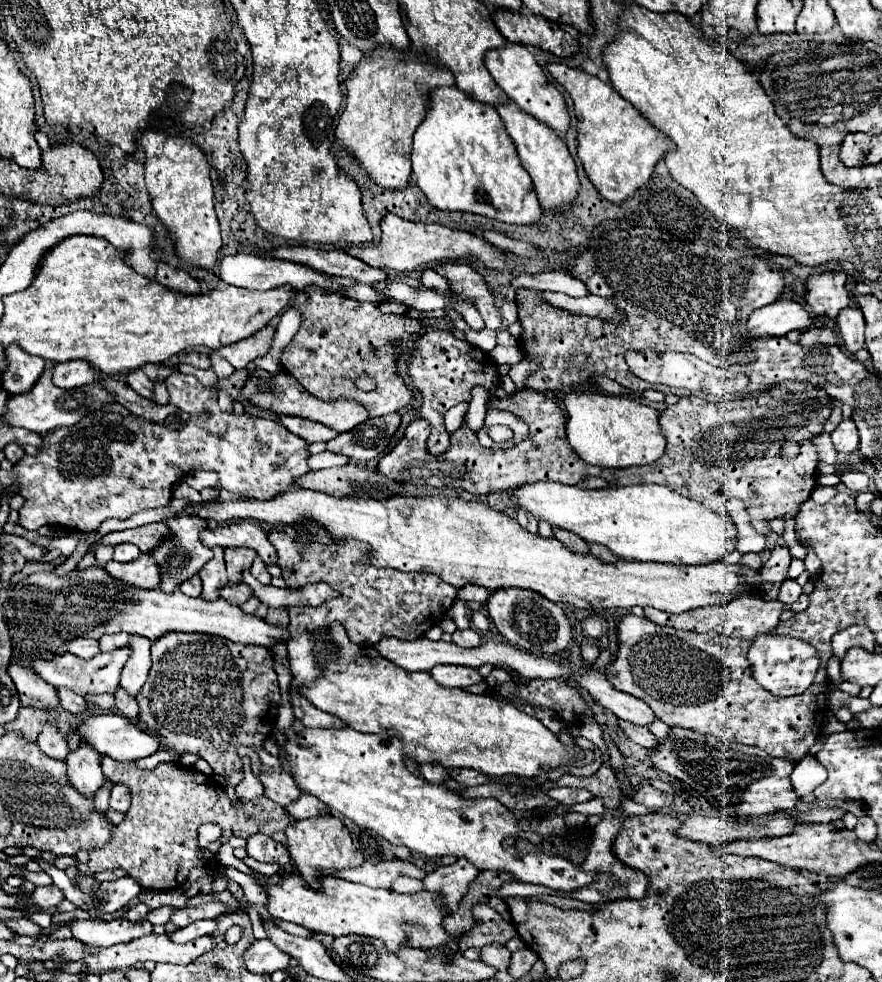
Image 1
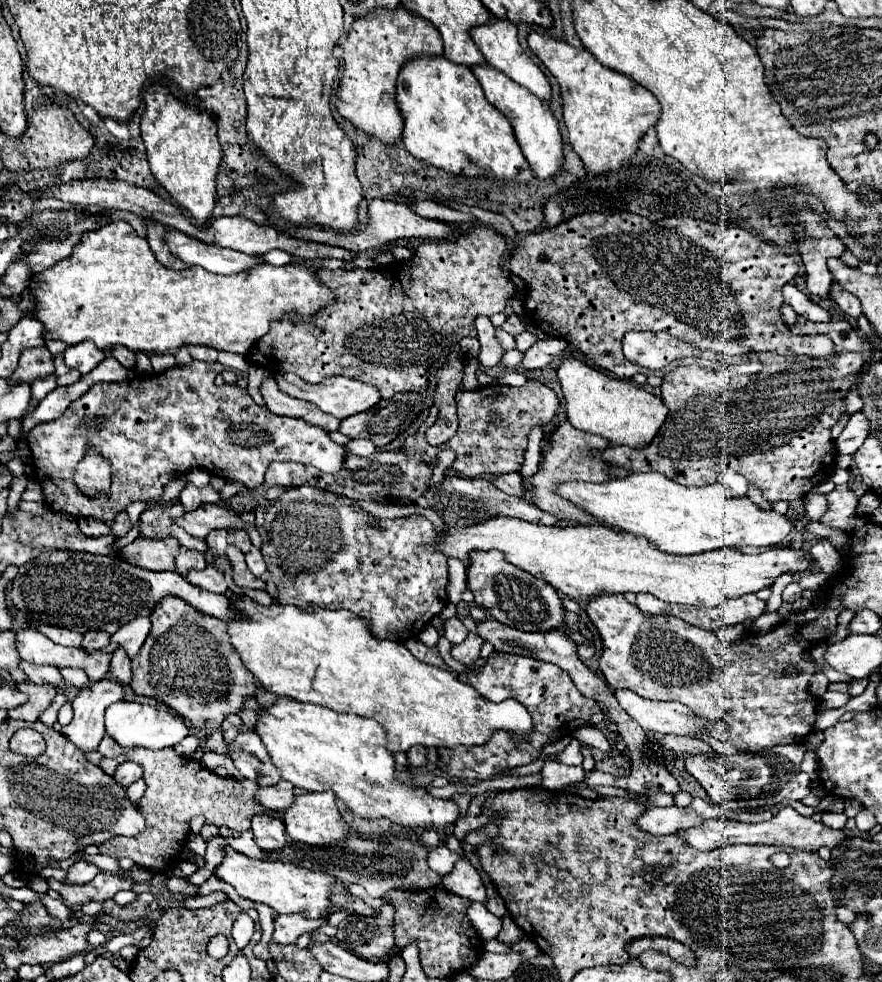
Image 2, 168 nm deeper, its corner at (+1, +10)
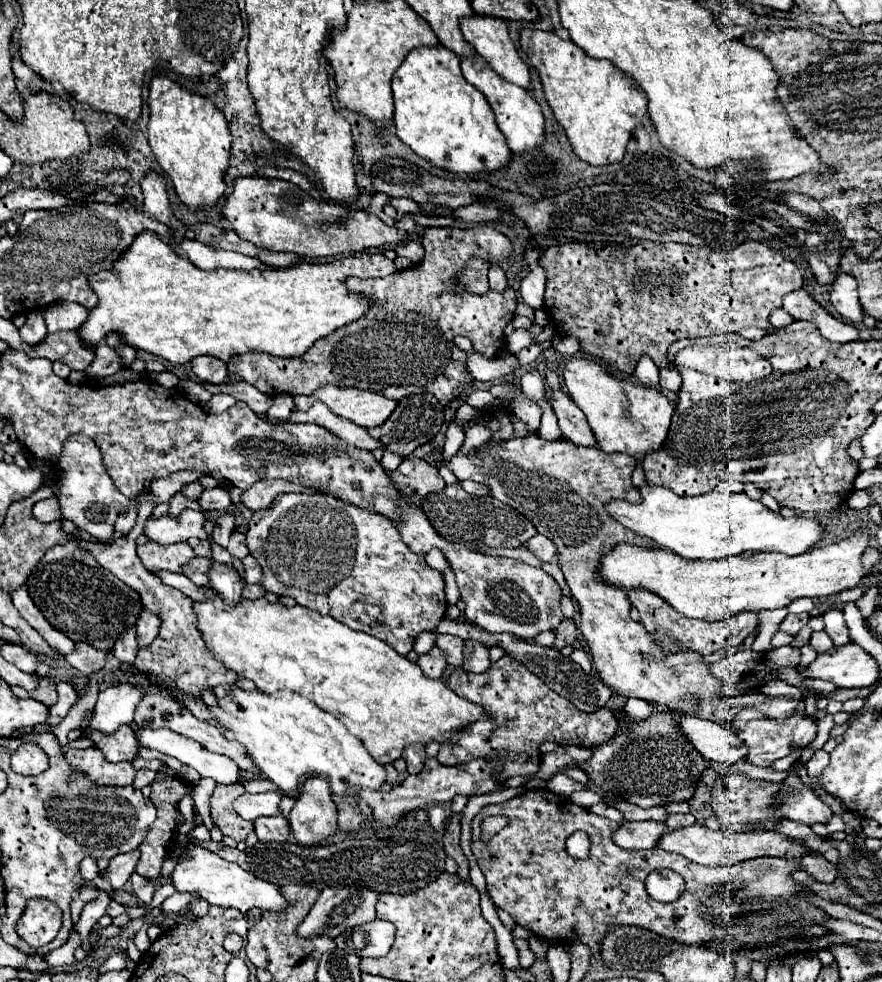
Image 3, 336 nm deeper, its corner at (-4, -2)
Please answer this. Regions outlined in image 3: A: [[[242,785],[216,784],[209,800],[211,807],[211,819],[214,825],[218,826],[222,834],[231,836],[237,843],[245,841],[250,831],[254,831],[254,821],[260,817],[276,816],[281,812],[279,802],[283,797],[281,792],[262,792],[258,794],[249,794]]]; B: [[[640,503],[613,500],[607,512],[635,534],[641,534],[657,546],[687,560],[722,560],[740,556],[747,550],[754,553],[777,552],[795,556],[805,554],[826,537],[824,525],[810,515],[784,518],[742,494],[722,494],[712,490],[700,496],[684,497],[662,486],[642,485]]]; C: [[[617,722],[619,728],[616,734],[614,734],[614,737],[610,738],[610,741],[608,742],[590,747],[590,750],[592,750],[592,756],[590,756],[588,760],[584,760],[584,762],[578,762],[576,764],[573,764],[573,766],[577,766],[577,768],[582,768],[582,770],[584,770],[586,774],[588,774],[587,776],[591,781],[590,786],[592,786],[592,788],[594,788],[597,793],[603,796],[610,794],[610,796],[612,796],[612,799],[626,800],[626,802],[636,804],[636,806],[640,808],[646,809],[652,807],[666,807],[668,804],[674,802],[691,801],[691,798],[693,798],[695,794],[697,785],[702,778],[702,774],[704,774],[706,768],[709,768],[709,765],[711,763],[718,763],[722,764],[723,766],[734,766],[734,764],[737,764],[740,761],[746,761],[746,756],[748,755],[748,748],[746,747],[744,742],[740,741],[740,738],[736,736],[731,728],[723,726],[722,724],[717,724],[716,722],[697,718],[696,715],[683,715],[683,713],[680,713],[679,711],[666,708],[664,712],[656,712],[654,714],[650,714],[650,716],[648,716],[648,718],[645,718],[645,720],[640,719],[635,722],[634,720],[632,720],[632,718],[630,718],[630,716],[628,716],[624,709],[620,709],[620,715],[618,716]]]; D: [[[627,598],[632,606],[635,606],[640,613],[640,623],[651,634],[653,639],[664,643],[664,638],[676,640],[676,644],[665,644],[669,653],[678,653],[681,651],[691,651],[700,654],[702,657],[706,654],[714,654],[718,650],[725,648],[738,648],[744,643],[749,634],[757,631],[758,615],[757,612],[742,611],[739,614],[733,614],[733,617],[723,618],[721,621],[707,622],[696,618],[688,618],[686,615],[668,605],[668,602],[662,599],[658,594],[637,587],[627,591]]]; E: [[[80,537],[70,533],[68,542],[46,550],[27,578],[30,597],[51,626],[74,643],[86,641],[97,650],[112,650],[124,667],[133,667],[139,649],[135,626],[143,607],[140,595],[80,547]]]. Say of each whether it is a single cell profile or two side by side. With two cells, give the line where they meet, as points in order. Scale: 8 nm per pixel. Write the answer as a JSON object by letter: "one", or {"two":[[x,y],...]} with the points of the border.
{"A":{"two":[[245,793],[242,793],[233,801],[232,807],[242,817],[253,821]]},"B":"one","C":{"two":[[683,715],[679,719],[679,729],[692,746],[710,763]]},"D":"one","E":{"two":[[134,627],[131,626],[113,644],[113,650]]}}

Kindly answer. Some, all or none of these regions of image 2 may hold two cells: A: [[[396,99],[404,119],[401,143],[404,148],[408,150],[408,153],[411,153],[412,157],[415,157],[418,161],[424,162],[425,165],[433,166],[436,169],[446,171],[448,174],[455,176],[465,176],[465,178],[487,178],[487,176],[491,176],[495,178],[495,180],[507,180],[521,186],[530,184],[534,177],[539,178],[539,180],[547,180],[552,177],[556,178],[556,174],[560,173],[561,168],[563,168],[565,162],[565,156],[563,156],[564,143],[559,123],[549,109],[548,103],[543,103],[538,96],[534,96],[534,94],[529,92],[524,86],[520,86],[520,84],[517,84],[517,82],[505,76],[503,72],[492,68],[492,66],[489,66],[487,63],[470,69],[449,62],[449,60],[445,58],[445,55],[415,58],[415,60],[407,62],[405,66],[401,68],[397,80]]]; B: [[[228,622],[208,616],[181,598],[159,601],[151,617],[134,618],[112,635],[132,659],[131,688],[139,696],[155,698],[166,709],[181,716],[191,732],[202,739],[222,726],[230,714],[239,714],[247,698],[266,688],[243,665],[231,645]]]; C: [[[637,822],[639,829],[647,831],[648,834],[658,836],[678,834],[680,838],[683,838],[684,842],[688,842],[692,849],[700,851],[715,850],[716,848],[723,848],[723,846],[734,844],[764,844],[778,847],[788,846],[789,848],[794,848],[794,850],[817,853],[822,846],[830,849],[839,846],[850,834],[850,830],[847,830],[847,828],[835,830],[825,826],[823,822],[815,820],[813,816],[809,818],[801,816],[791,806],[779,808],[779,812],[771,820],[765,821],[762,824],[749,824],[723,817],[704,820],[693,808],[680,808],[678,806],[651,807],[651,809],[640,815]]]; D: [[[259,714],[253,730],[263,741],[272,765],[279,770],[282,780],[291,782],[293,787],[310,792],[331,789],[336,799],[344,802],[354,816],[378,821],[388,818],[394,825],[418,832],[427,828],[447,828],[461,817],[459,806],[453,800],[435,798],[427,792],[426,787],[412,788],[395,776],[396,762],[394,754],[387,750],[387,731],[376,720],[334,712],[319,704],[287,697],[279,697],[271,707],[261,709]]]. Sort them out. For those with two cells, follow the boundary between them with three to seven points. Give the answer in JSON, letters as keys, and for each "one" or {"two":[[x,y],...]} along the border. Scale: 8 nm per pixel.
{"A":{"two":[[472,69],[482,87],[484,97],[506,117],[512,127],[522,155],[534,176]]},"B":{"two":[[150,617],[149,621],[151,624],[144,642],[138,653],[131,658]]},"C":{"two":[[706,820],[699,826],[688,827],[677,833]]},"D":"one"}

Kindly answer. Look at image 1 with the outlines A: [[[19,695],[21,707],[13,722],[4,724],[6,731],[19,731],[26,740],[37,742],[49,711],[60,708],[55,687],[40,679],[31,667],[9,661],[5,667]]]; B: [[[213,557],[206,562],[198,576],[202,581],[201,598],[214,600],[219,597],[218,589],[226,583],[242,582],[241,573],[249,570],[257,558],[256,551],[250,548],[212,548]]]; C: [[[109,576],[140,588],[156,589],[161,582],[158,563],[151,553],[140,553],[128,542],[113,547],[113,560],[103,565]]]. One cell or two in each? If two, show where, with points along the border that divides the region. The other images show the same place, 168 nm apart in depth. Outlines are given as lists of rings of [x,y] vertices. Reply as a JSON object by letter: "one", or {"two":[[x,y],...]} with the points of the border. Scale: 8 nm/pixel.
{"A":{"two":[[21,706],[34,706],[48,711]]},"B":{"two":[[224,549],[224,565],[228,582]]},"C":{"two":[[140,553],[135,559],[130,561],[120,562],[113,560]]}}

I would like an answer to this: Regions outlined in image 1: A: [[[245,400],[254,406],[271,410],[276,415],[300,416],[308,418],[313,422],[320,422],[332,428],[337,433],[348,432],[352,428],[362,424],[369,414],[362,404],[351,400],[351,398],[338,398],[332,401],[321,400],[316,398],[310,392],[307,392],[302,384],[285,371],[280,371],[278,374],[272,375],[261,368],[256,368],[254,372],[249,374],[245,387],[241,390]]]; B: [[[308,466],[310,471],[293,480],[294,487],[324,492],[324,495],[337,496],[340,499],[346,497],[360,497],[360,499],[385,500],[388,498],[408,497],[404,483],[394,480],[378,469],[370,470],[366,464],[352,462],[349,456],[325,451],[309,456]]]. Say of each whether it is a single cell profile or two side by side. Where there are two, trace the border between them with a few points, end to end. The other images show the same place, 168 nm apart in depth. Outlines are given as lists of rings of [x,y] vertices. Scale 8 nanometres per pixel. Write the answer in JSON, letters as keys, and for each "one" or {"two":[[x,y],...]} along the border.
{"A":"one","B":{"two":[[351,462],[330,466],[310,471]]}}

